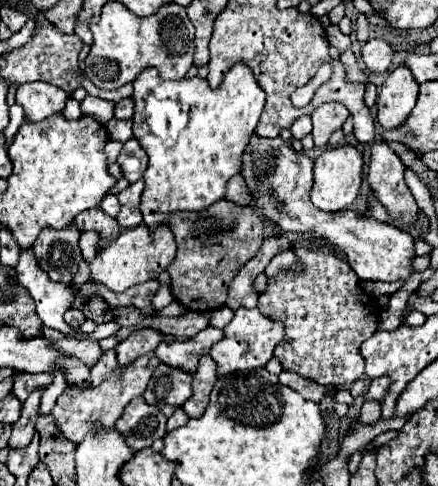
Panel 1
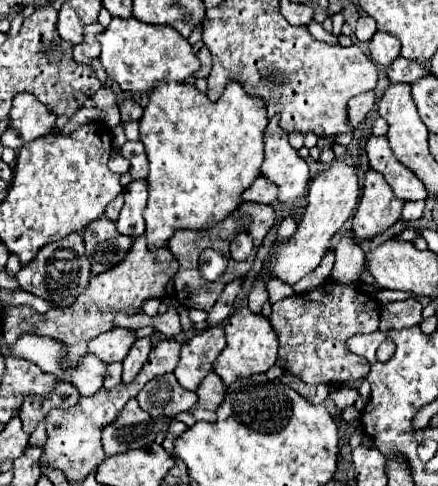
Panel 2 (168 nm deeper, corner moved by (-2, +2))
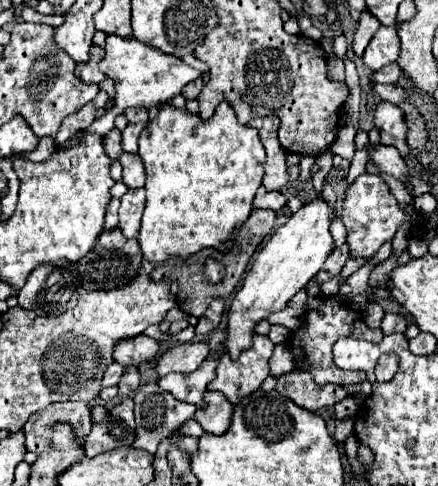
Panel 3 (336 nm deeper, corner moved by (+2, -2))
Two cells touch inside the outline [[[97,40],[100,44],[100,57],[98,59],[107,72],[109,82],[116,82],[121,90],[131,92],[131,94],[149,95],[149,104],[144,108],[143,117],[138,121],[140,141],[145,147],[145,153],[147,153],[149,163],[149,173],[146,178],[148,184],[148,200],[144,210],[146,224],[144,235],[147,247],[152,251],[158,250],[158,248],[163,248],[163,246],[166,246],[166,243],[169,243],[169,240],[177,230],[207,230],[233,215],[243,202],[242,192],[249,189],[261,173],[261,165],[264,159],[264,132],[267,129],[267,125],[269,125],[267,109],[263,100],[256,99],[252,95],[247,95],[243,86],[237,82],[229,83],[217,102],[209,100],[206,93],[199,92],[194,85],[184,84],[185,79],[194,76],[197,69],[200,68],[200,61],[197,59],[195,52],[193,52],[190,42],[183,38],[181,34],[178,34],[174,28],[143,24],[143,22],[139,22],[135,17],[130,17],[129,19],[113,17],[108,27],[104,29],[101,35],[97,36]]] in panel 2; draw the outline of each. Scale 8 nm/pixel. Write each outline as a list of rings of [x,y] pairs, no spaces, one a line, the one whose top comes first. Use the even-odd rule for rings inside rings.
[[[113,17],[108,27],[97,36],[97,40],[100,44],[98,59],[107,72],[109,82],[116,82],[121,90],[131,94],[150,94],[156,86],[164,82],[184,83],[185,79],[194,76],[200,68],[200,61],[193,52],[192,45],[174,28],[143,24],[135,17],[129,19]]]
[[[164,82],[148,94],[149,104],[138,121],[140,141],[149,163],[148,200],[144,210],[145,239],[149,249],[163,248],[177,230],[207,230],[234,214],[243,202],[242,192],[260,176],[264,159],[264,132],[269,125],[261,99],[247,95],[241,84],[229,83],[221,98],[212,102],[194,85]]]

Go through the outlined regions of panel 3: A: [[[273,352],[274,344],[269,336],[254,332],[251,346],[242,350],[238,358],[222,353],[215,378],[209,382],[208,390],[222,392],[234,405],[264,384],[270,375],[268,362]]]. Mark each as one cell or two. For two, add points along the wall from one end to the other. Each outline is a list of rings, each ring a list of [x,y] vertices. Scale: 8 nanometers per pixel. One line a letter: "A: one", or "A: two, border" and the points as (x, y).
A: one

